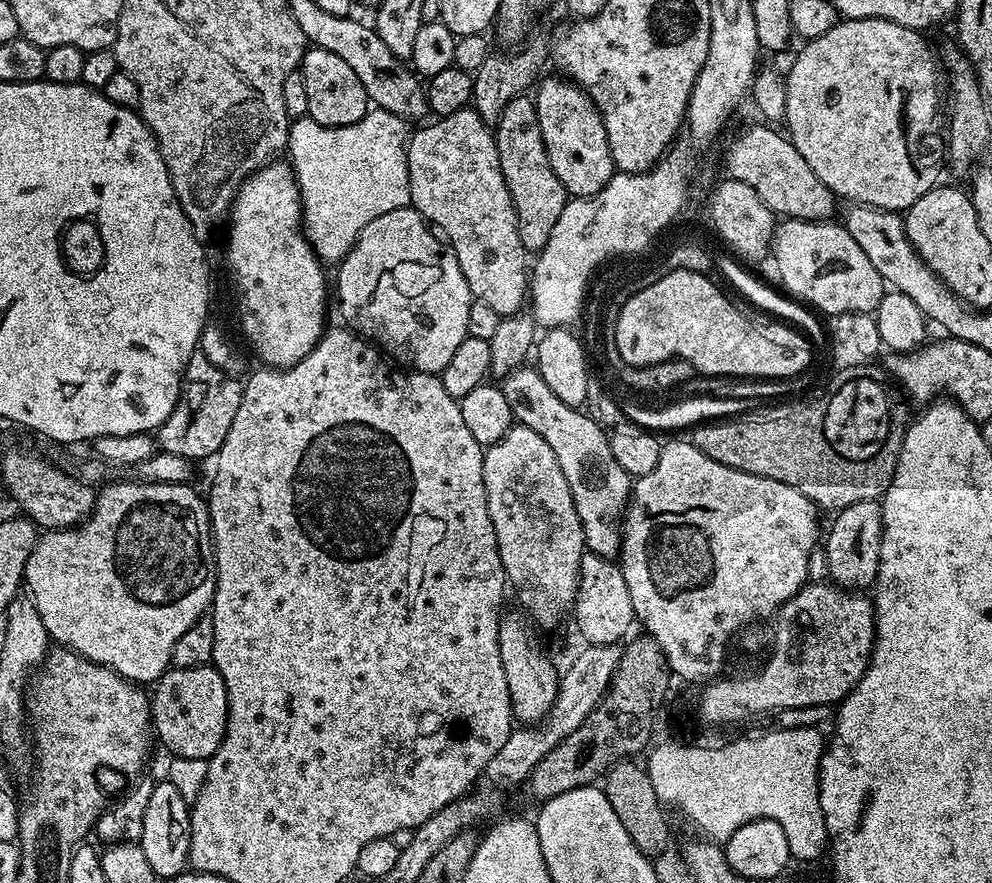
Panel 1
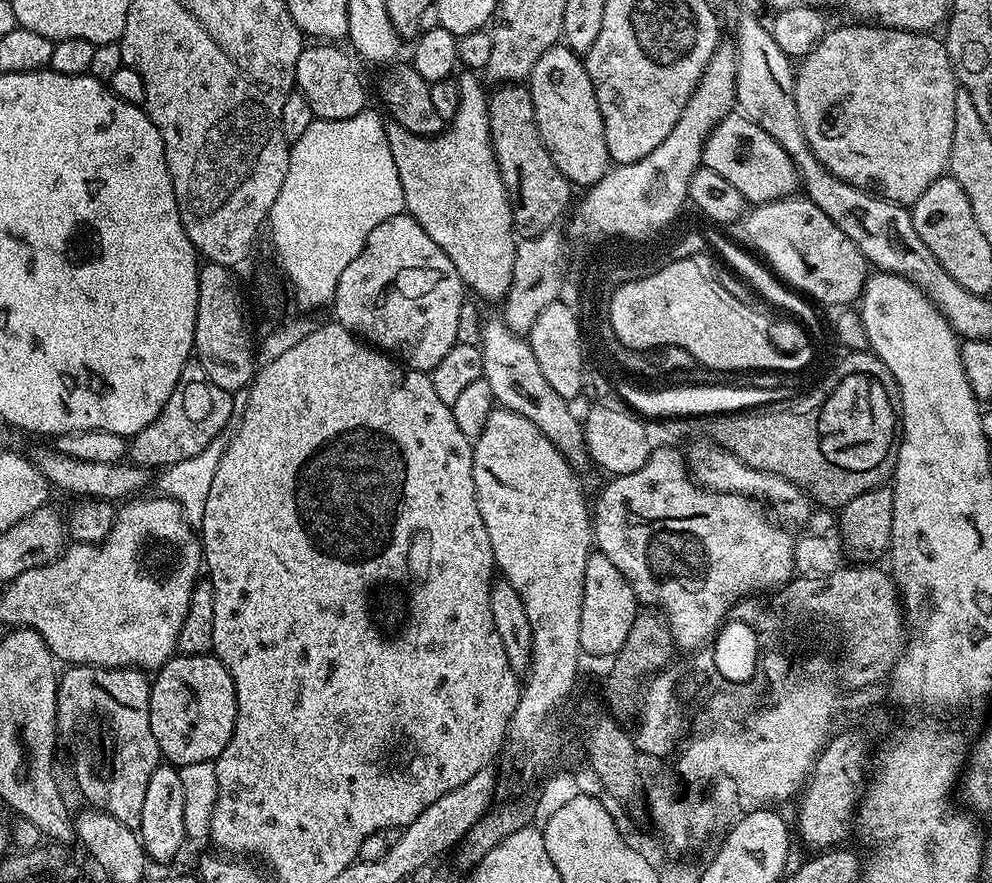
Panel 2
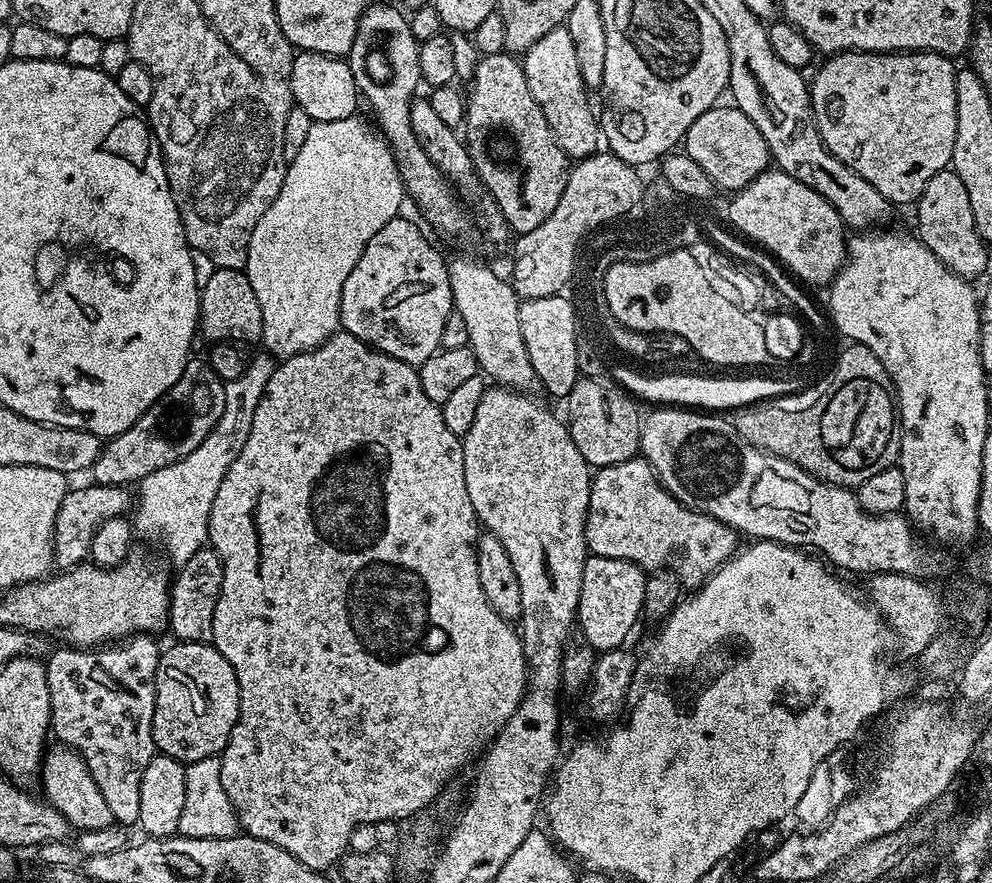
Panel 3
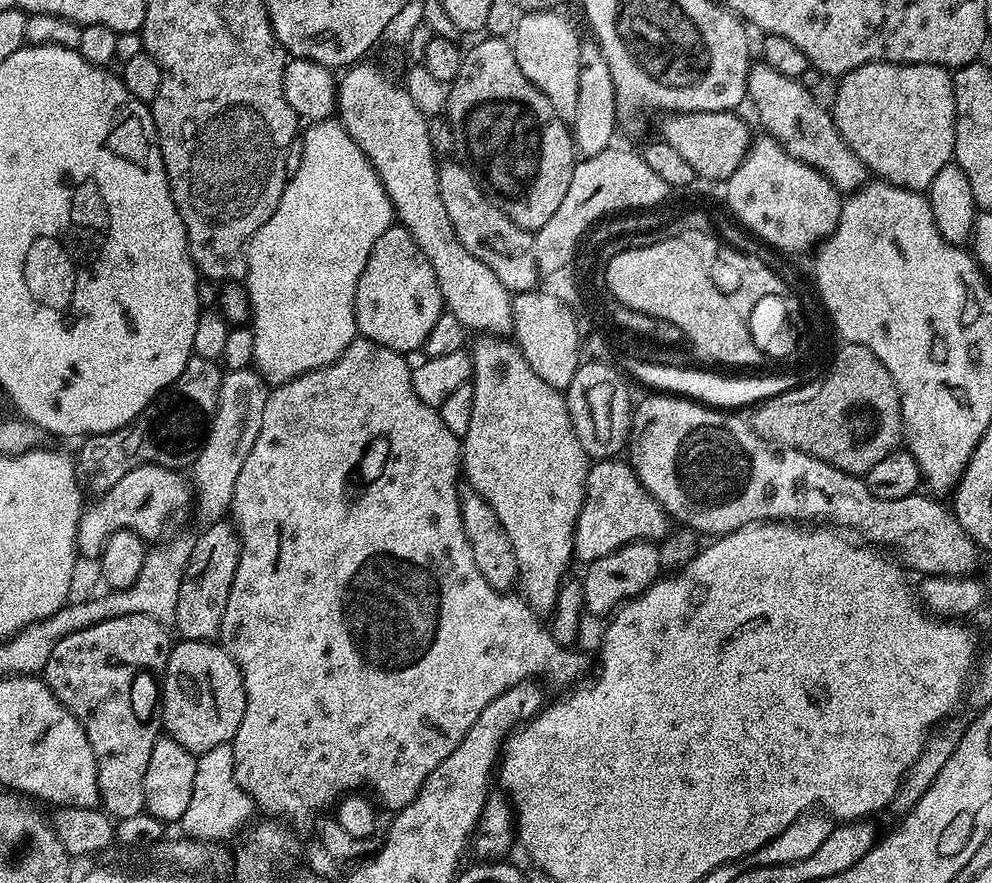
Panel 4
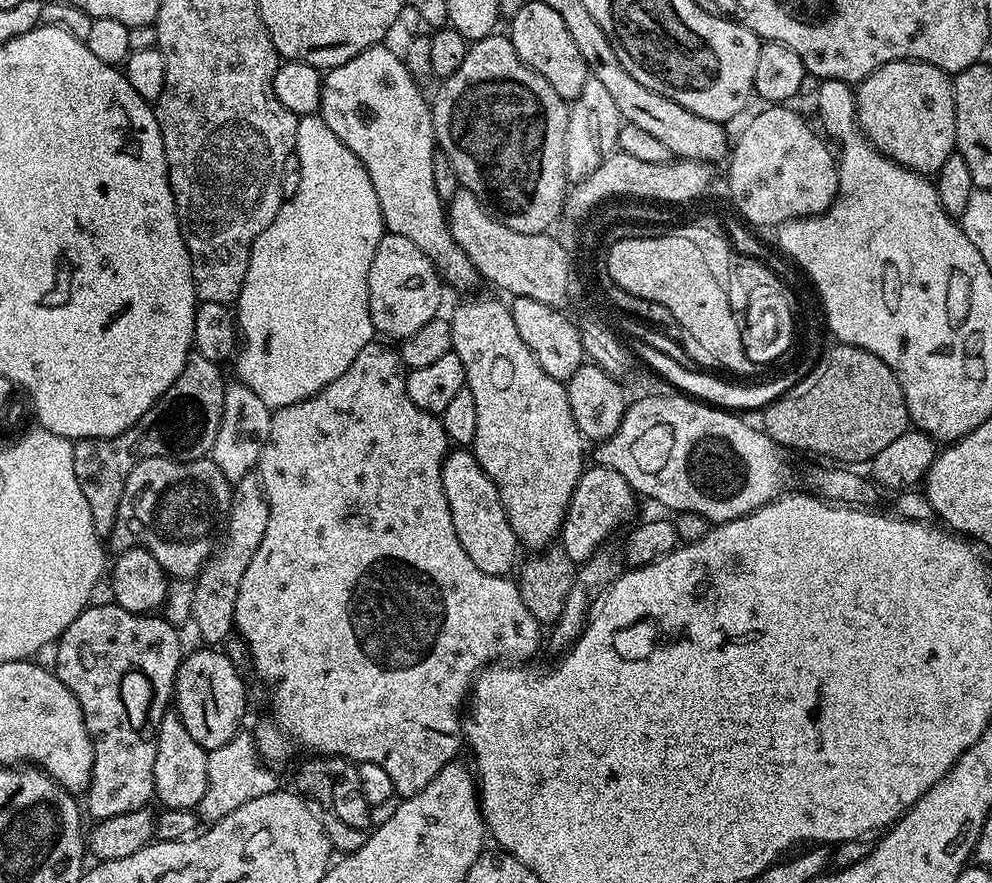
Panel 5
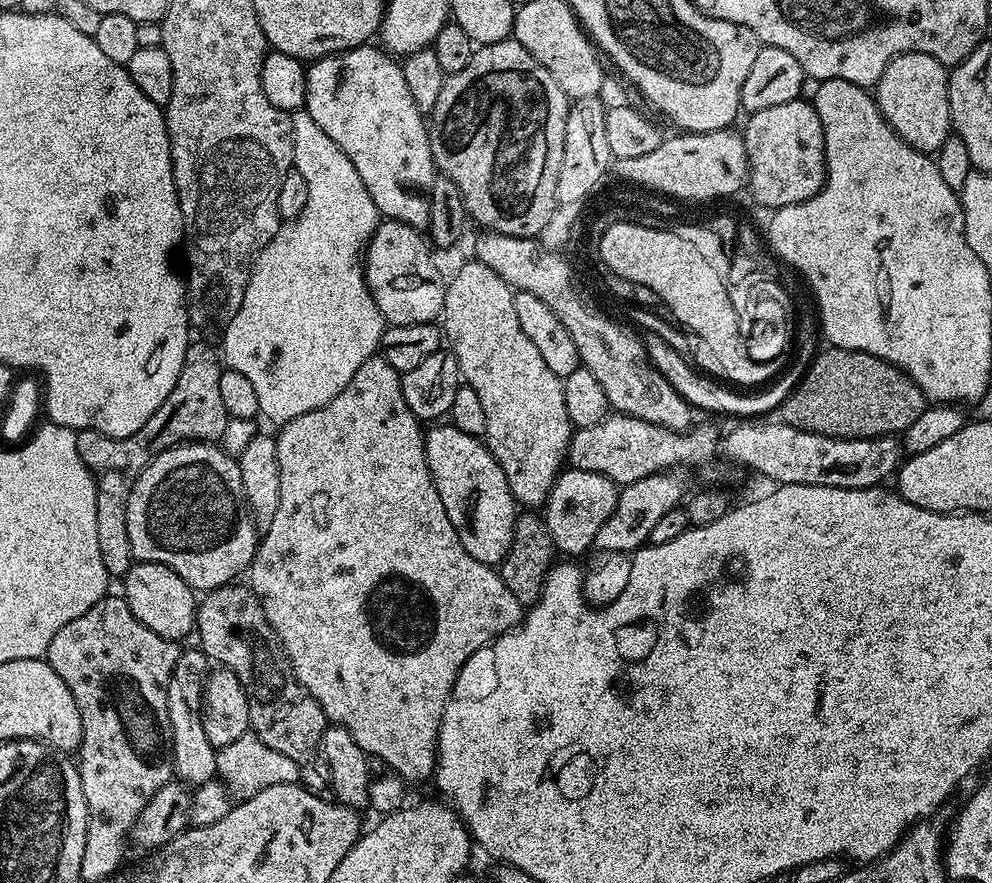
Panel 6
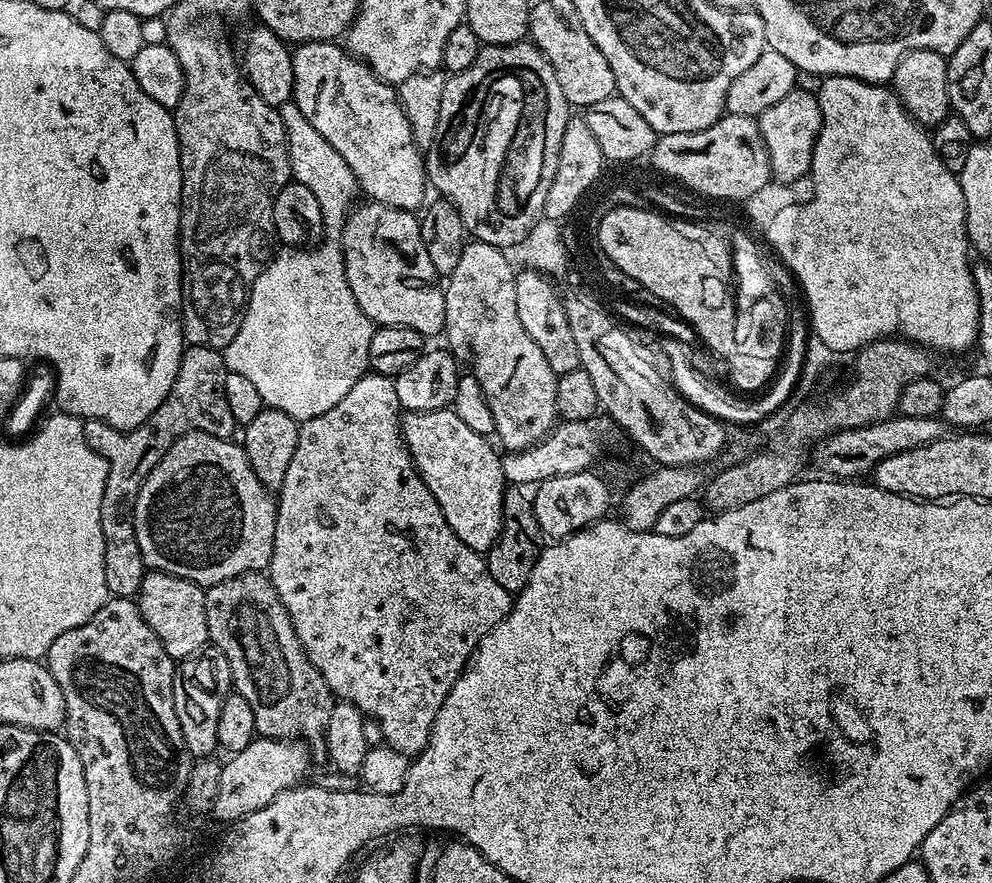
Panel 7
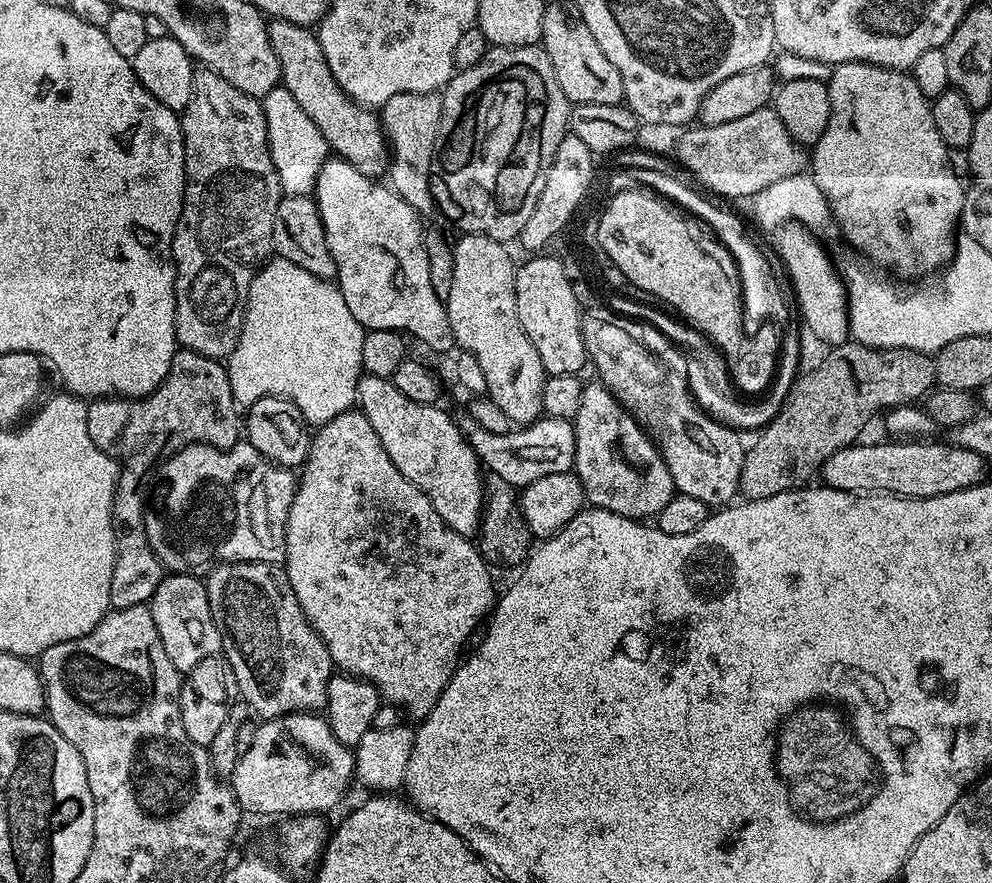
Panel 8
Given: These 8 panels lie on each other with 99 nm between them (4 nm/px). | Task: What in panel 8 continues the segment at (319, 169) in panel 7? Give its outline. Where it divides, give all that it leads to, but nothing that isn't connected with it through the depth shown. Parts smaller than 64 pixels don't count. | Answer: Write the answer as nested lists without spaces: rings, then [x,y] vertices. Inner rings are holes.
[[[282,86],[270,90],[270,94],[262,98],[262,103],[268,131],[268,149],[278,174],[281,193],[285,196],[309,195],[316,187],[316,174],[320,165],[330,156],[326,138],[322,138],[322,130],[310,122],[306,110],[298,106],[298,98],[294,98],[294,94]]]

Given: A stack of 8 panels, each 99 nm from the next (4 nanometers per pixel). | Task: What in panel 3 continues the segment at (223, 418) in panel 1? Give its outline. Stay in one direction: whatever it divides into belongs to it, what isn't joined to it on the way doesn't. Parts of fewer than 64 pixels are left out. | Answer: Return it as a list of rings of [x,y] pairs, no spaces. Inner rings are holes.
[[[190,358],[186,362],[186,366],[182,370],[182,378],[178,378],[178,382],[174,382],[174,386],[170,386],[167,394],[154,406],[150,406],[150,410],[146,410],[146,414],[142,414],[142,418],[138,418],[138,422],[134,422],[134,426],[130,426],[130,430],[111,437],[101,447],[98,460],[94,462],[94,466],[90,470],[91,479],[95,483],[117,486],[139,485],[140,481],[146,478],[146,474],[154,474],[154,470],[162,470],[162,466],[166,466],[170,462],[178,462],[178,458],[186,458],[186,454],[190,454],[190,450],[198,450],[198,446],[202,446],[206,434],[210,434],[210,430],[214,430],[218,418],[222,418],[222,406],[226,402],[226,394],[224,393],[225,381],[220,379],[209,361],[204,358],[196,359]]]

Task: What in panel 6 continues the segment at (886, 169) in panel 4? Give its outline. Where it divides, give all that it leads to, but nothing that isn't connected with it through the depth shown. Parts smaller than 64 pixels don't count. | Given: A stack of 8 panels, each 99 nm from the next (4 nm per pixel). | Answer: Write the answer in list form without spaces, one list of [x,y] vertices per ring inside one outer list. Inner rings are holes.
[[[903,52],[896,56],[886,66],[882,78],[874,85],[876,104],[880,107],[886,122],[910,147],[917,148],[919,152],[935,154],[946,142],[952,132],[952,119],[950,118],[950,102],[948,101],[948,74],[949,69],[938,63],[936,59],[925,52]]]

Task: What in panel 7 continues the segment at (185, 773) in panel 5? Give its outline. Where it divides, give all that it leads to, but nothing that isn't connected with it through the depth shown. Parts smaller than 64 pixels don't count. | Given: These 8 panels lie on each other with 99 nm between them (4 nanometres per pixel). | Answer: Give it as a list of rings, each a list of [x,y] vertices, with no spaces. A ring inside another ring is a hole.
[[[201,650],[195,656],[188,656],[176,664],[176,673],[172,679],[174,694],[174,714],[178,714],[178,726],[182,730],[182,738],[193,758],[208,758],[218,748],[218,718],[222,696],[220,684],[232,684],[230,662],[226,662],[226,654],[219,650]]]

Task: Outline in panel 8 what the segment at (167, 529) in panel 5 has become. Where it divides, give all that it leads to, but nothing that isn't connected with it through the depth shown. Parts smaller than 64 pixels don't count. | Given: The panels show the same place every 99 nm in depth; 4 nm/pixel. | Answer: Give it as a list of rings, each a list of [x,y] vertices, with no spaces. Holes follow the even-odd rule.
[[[247,442],[235,444],[233,448],[212,448],[209,444],[188,444],[181,452],[174,453],[167,460],[159,465],[158,473],[160,477],[154,480],[150,488],[150,495],[146,500],[144,510],[144,525],[146,526],[146,538],[149,546],[154,550],[154,554],[160,559],[161,564],[169,573],[181,576],[207,577],[213,568],[221,564],[245,564],[254,562],[255,564],[270,564],[273,566],[283,565],[286,554],[286,522],[290,514],[292,499],[296,493],[298,483],[293,469],[281,468],[278,464],[271,464],[254,446]]]

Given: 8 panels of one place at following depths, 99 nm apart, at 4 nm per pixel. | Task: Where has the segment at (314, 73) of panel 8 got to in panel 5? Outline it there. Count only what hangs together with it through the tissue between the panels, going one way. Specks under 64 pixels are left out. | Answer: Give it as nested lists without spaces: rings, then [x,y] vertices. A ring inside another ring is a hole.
[[[384,47],[362,50],[362,54],[350,58],[350,62],[342,62],[342,66],[323,73],[324,89],[318,114],[366,166],[366,174],[370,174],[370,182],[374,182],[374,194],[378,194],[385,229],[393,236],[410,238],[410,242],[414,242],[414,246],[432,260],[447,287],[449,284],[452,288],[472,288],[478,281],[478,273],[458,242],[454,242],[445,201],[438,198],[438,190],[434,186],[434,154],[438,145],[432,125],[432,109],[426,96],[424,100],[420,93],[421,85],[406,70],[403,59]]]

